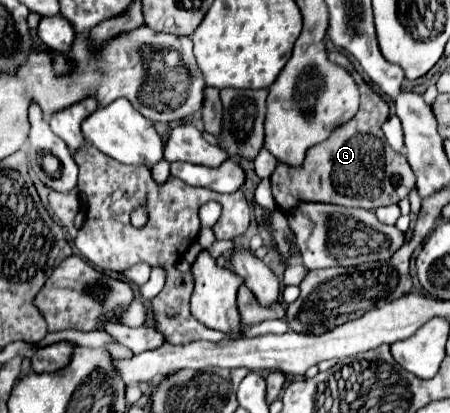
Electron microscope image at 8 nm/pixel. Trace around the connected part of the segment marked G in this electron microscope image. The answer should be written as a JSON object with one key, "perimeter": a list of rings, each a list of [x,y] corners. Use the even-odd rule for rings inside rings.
{"perimeter":[[[329,53],[333,63],[349,69],[353,79],[361,89],[361,107],[353,119],[343,123],[333,135],[311,147],[307,151],[305,163],[301,169],[285,167],[277,163],[275,173],[271,175],[271,187],[275,203],[281,211],[291,213],[299,207],[299,203],[333,203],[343,207],[361,207],[361,209],[377,209],[381,205],[399,203],[409,197],[415,189],[415,175],[405,159],[405,155],[395,153],[381,131],[381,125],[389,117],[387,103],[363,81],[363,77],[355,71],[351,61],[341,53]]]}

